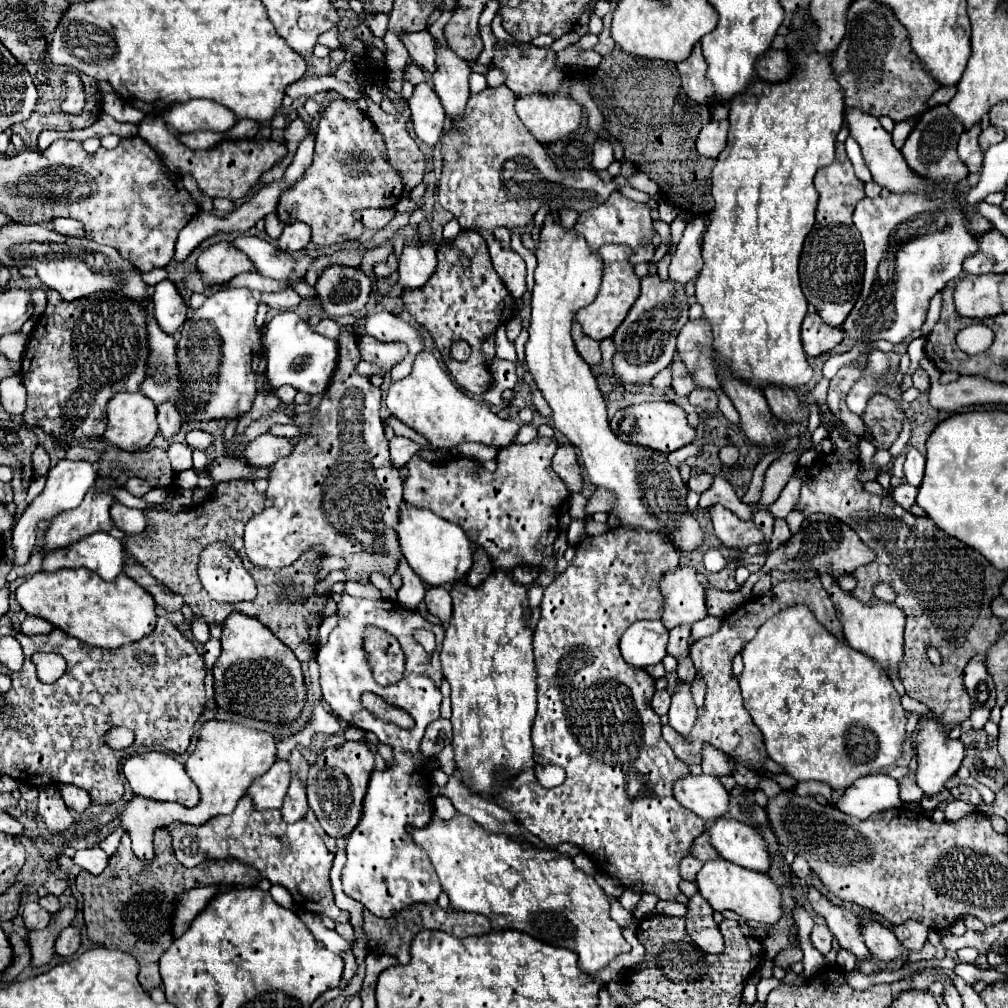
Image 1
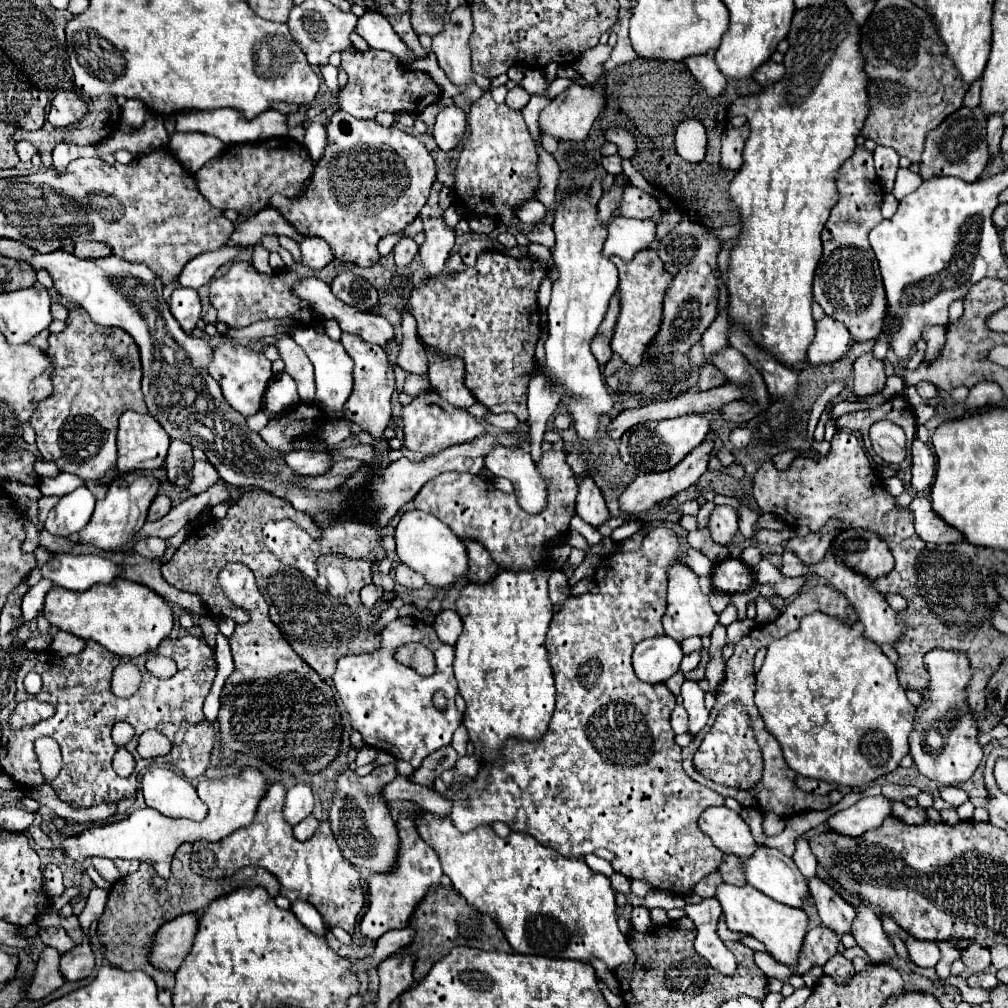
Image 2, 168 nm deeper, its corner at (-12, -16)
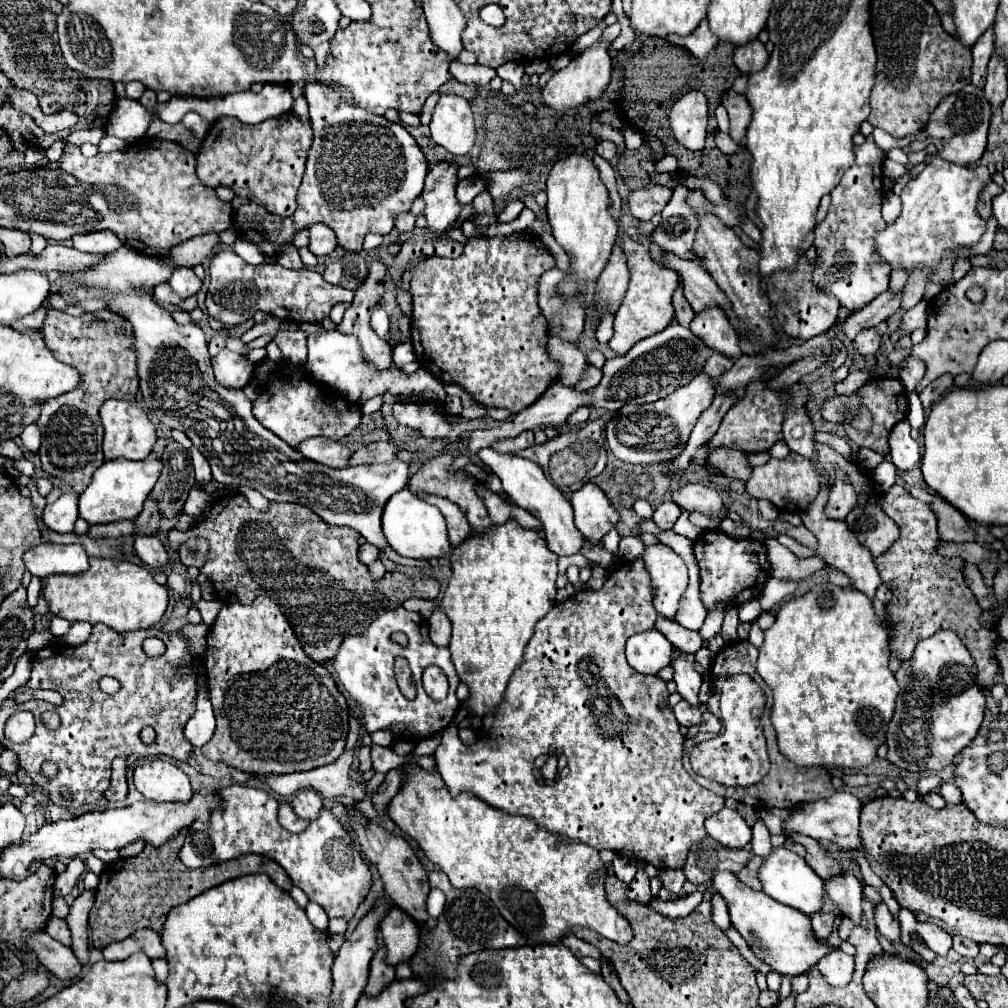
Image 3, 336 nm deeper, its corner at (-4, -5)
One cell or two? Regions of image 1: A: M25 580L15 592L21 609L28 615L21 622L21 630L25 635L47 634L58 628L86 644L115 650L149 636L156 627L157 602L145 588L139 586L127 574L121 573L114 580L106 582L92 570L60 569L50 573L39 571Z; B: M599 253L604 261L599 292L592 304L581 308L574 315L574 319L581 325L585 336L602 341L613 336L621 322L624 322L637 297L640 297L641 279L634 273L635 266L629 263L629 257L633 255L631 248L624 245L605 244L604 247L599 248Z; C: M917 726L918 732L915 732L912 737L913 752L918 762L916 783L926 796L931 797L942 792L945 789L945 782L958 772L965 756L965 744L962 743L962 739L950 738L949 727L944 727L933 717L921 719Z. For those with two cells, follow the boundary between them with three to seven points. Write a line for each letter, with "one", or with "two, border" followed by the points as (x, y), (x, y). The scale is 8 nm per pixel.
A: two, border (28, 615), (43, 617), (55, 627)
B: one
C: one

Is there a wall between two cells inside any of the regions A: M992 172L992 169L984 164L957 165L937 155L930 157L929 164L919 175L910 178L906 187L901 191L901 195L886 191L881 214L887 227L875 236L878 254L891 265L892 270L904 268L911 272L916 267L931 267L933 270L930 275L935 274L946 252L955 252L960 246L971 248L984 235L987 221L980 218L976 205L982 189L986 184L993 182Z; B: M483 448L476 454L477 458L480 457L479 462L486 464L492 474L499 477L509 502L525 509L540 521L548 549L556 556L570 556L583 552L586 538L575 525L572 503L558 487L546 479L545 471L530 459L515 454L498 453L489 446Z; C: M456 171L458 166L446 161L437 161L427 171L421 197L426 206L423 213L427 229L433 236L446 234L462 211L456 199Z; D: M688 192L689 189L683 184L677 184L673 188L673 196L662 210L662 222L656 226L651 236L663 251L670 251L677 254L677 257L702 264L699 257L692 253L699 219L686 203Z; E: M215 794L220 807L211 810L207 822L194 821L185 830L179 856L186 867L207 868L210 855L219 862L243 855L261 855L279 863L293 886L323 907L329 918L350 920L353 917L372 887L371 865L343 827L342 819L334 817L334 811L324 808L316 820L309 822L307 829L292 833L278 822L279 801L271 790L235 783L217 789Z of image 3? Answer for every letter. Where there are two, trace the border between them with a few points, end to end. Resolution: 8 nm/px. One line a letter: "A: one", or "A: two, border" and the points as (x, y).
A: two, border (899, 196), (902, 206), (899, 215), (893, 222), (887, 224)
B: one
C: one
D: one
E: one

